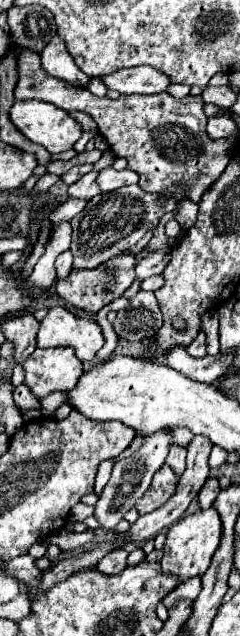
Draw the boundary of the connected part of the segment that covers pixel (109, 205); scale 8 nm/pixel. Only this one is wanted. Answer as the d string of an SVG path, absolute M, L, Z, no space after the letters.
M172 184L172 188L166 188L160 194L144 192L140 186L124 186L114 192L100 194L100 198L92 198L86 204L86 208L70 220L72 224L70 252L74 256L72 268L92 270L122 252L138 254L152 238L158 220L166 212L174 210L174 206L178 206L184 198L186 198L184 184Z

